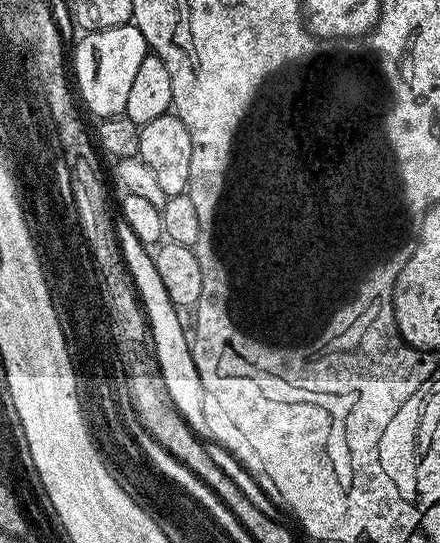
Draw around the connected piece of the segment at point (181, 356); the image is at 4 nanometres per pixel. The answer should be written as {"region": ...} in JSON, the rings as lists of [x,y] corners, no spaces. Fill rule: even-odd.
{"region":[[[122,219],[115,222],[114,233],[120,245],[127,273],[134,284],[135,294],[139,301],[141,299],[144,302],[140,303],[146,316],[152,350],[155,351],[156,360],[162,369],[162,381],[166,381],[166,389],[170,389],[170,397],[174,397],[174,405],[182,413],[185,421],[192,426],[192,430],[204,433],[208,427],[208,415],[204,412],[206,396],[202,389],[202,381],[198,377],[198,369],[194,365],[189,332],[187,330],[184,332],[184,327],[180,324],[181,312],[170,301],[166,293],[166,285],[162,285],[162,277],[158,277],[155,258],[146,245],[138,241],[134,231]]]}

